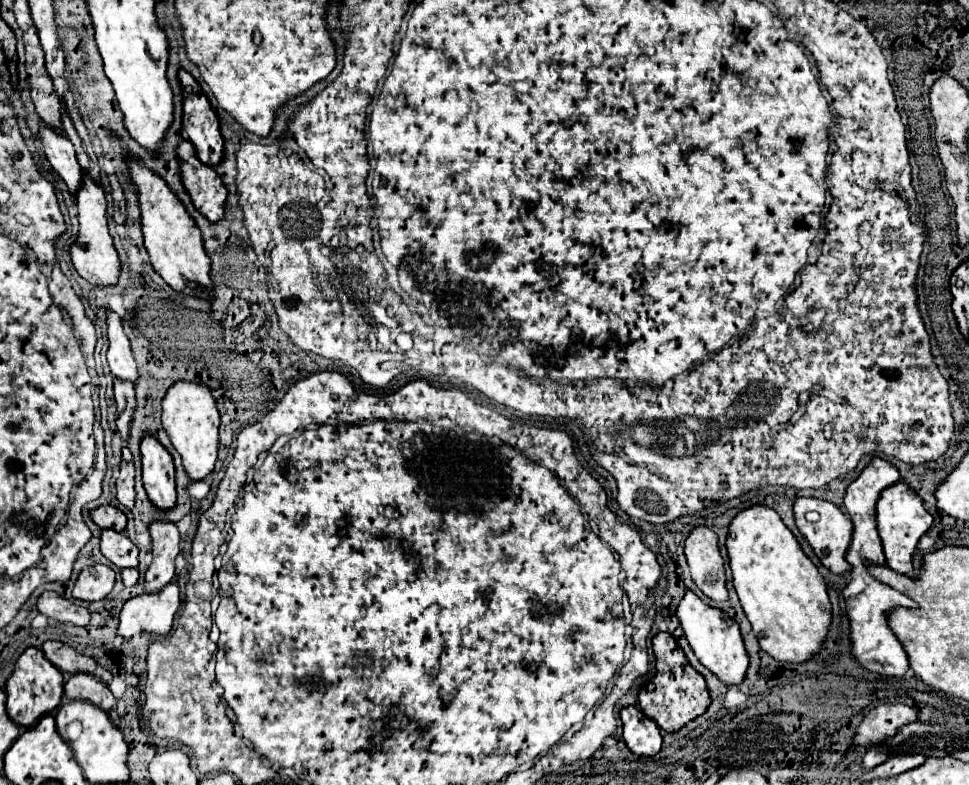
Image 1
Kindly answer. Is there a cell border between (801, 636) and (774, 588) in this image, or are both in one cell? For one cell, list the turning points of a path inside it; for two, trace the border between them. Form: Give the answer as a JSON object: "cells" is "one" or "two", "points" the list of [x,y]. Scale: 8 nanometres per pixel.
{"cells":"one","points":[[788,614]]}

